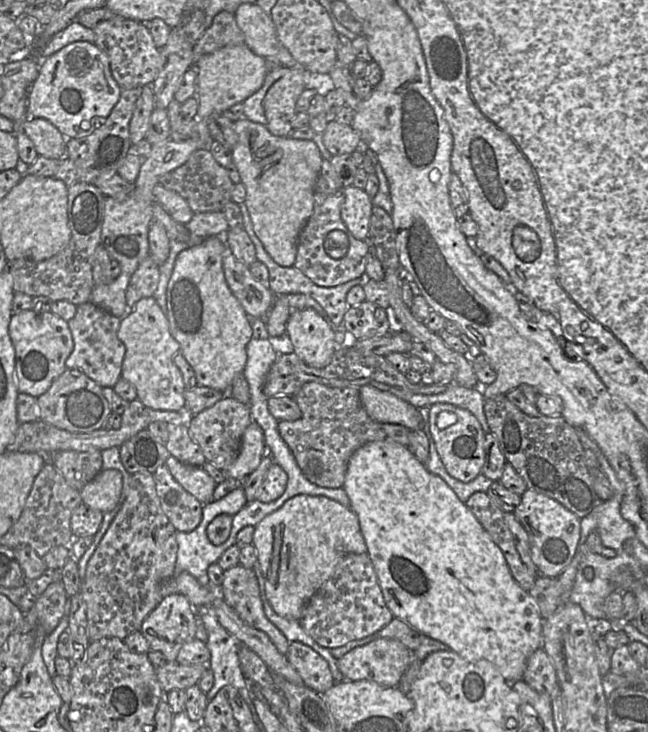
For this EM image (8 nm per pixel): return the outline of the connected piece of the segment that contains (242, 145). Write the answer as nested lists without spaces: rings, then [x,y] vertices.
[[[245,117],[234,122],[234,129],[237,143],[232,159],[246,188],[244,204],[254,232],[278,265],[292,267],[299,234],[313,213],[314,188],[322,168],[320,150],[313,140],[275,136]]]

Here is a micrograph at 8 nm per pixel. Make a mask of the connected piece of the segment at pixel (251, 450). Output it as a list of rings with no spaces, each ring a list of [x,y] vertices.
[[[253,421],[244,431],[242,436],[242,443],[237,459],[227,468],[225,473],[227,478],[239,479],[244,476],[249,476],[260,464],[263,458],[263,451],[265,447],[265,439],[262,428]]]

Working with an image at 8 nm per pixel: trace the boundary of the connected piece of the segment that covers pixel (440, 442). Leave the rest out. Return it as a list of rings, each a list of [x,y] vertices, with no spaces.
[[[448,403],[433,404],[429,409],[429,428],[436,450],[450,476],[470,482],[481,473],[485,458],[485,432],[470,411]]]

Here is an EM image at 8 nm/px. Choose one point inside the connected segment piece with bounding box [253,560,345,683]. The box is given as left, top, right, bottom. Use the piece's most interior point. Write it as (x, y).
(291, 629)

